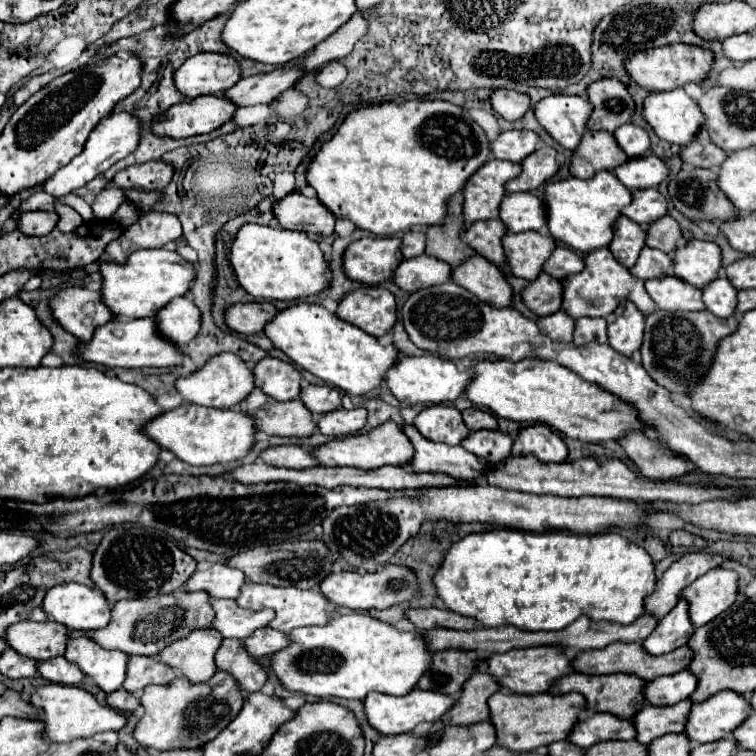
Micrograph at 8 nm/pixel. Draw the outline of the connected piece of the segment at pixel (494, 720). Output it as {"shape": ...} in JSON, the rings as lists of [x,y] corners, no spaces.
{"shape":[[[498,690],[488,698],[490,724],[496,728],[496,744],[512,752],[532,752],[540,746],[550,746],[556,740],[566,740],[578,720],[580,710],[584,710],[584,696],[570,694],[514,694]]]}

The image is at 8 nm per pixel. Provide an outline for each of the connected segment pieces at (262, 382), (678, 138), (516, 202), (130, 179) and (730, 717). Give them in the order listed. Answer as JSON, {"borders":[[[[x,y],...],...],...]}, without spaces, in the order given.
{"borders":[[[[264,358],[254,366],[254,378],[256,386],[264,390],[264,394],[276,398],[276,400],[294,400],[300,394],[300,372],[278,358]]],[[[682,88],[652,92],[644,102],[644,118],[662,140],[678,146],[690,144],[704,126],[700,106]]],[[[532,192],[506,194],[500,206],[500,220],[504,220],[508,232],[544,230],[546,208],[544,202]]],[[[162,160],[146,162],[140,166],[130,166],[124,172],[118,172],[118,176],[112,180],[114,188],[128,190],[128,188],[140,188],[140,190],[162,190],[164,184],[168,184],[174,176],[172,164],[166,164]]],[[[722,690],[710,700],[692,704],[684,734],[690,742],[714,742],[732,734],[748,714],[750,704],[744,696],[732,690]]]]}

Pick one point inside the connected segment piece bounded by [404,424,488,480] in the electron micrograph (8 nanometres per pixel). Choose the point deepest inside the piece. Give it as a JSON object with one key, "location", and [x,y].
{"location":[430,456]}

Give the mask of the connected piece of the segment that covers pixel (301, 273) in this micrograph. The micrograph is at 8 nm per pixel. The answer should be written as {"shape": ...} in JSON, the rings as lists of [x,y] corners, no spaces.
{"shape":[[[244,224],[232,244],[230,262],[240,286],[256,298],[296,300],[310,294],[320,294],[330,288],[326,278],[328,262],[324,260],[324,252],[320,250],[318,240],[312,240],[306,232]]]}

